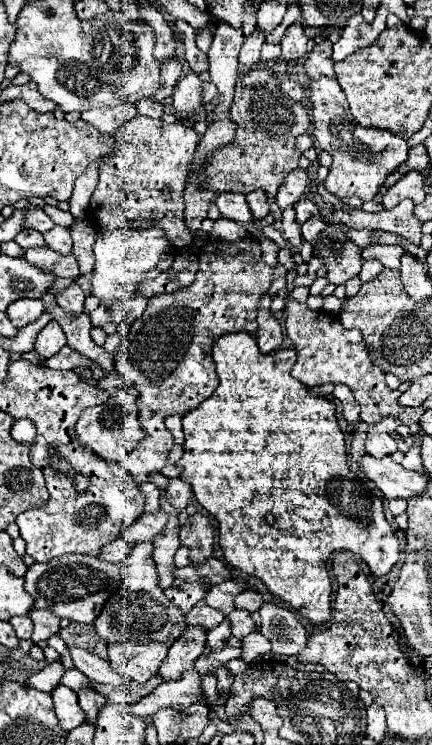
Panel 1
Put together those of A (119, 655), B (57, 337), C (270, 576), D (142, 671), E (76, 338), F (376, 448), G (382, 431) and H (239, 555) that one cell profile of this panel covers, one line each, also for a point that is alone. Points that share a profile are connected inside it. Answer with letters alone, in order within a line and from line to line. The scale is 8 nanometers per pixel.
A D
B
C H
E
F G

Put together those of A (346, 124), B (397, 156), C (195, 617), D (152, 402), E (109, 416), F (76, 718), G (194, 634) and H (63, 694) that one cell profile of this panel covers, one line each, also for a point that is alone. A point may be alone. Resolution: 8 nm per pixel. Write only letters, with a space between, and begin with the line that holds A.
A B
C
D
E
F H
G

